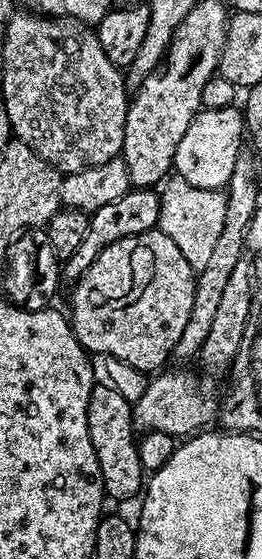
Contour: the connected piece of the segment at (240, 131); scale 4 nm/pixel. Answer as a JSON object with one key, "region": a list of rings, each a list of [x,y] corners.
{"region":[[[237,104],[223,109],[199,109],[176,147],[173,172],[192,187],[225,190],[232,179],[232,167],[236,167],[238,154],[244,149],[242,137],[244,141],[244,113]]]}

